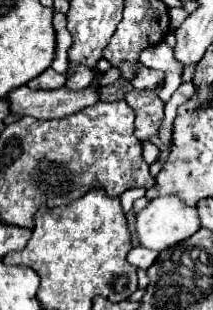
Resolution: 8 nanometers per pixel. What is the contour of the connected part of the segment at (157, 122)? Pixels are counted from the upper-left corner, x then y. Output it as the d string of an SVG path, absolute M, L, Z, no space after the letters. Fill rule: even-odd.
M163 84L153 90L129 90L125 94L125 102L135 110L137 126L135 136L141 142L147 142L151 136L159 136L159 128L163 124L163 106L165 102L159 98Z

